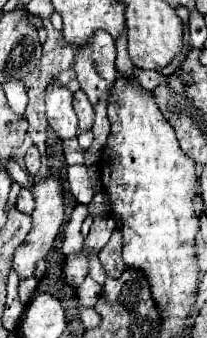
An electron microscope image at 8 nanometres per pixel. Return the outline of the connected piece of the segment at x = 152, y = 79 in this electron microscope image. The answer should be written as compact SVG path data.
M136 68L134 70L134 78L140 82L142 88L146 90L154 90L162 80L164 76L160 72L154 72L154 70L142 70L142 68Z

